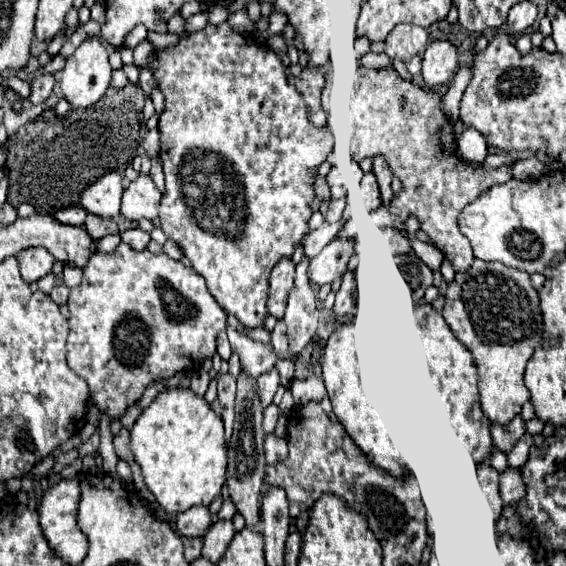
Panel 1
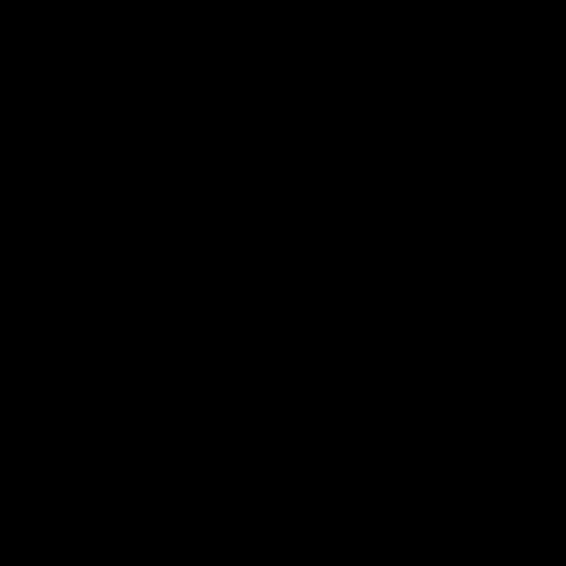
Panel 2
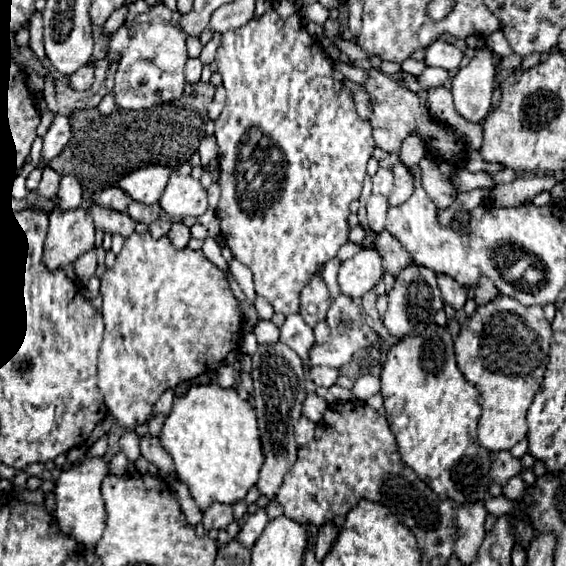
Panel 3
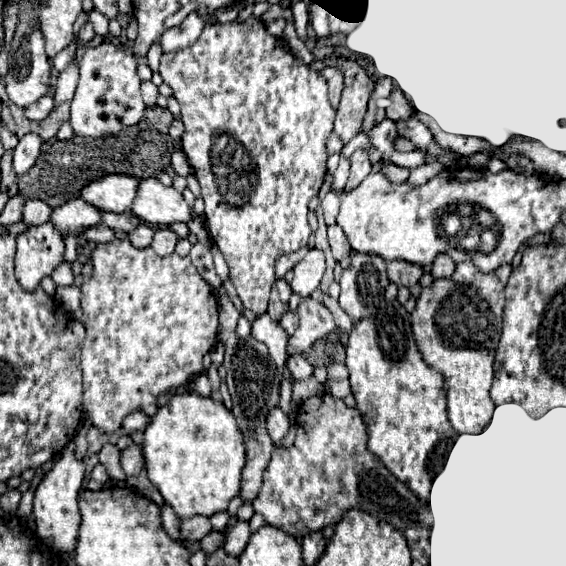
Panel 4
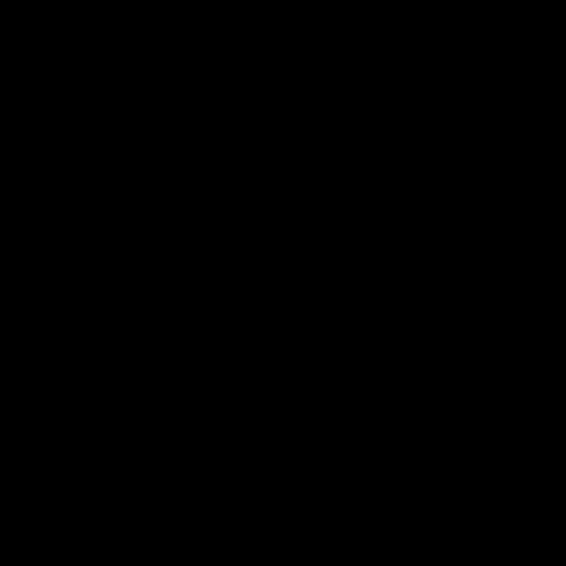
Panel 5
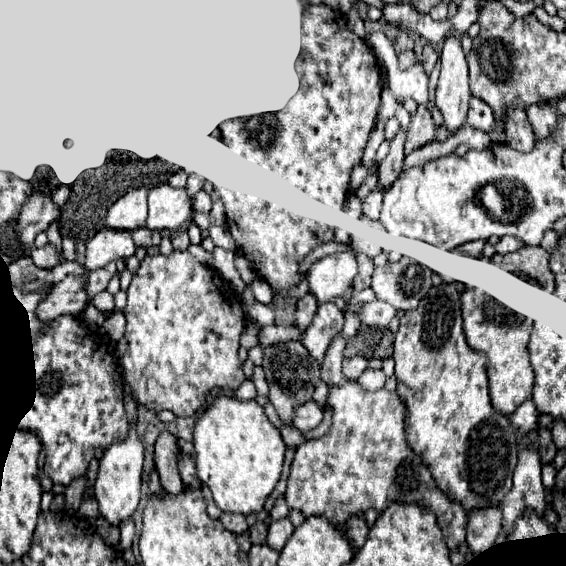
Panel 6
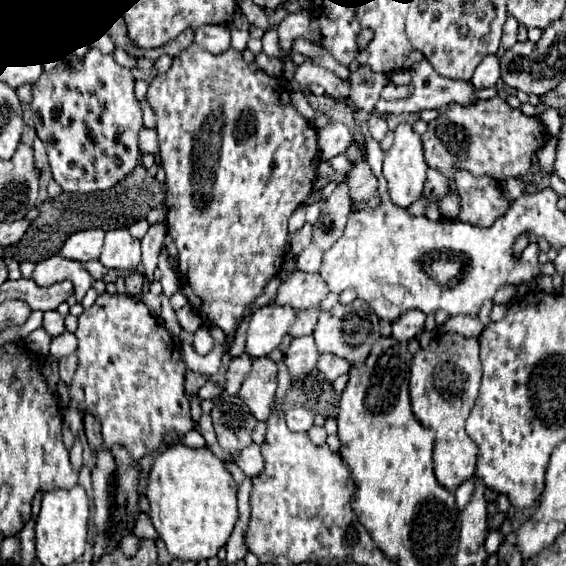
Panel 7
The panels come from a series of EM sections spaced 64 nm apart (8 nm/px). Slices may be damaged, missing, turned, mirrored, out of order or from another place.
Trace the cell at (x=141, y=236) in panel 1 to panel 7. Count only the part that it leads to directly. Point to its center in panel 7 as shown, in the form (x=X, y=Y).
(x=133, y=283)

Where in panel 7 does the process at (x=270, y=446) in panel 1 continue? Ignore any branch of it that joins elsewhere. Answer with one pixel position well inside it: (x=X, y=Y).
(x=250, y=461)

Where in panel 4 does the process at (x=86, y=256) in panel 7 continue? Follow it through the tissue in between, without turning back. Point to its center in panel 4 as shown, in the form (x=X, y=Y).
(x=109, y=194)

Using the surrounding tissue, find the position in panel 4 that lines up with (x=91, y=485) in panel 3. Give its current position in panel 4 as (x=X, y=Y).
(x=65, y=496)

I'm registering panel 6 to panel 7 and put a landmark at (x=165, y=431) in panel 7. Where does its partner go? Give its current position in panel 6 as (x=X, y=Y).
(x=215, y=384)

